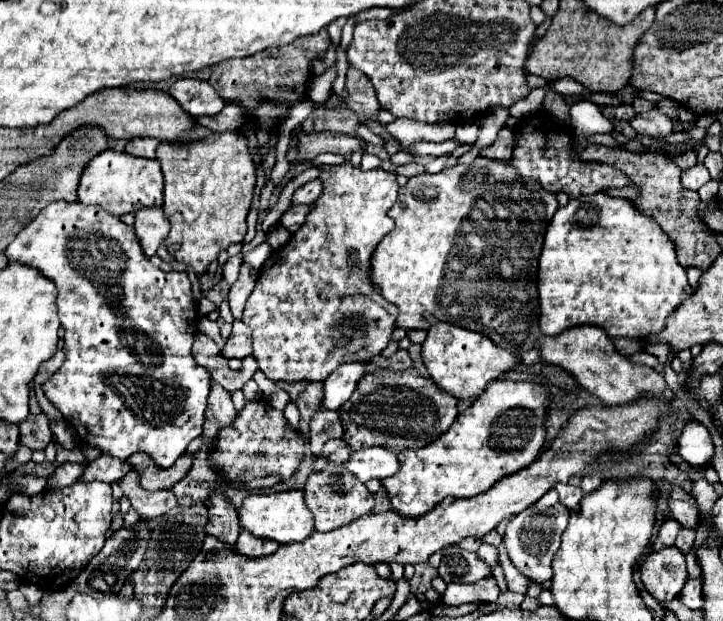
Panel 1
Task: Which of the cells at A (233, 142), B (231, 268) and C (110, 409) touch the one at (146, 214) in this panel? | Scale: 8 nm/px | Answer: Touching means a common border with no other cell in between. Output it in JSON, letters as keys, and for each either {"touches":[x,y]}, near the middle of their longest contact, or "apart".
{"A":{"touches":[169,223]},"B":"apart","C":{"touches":[139,243]}}

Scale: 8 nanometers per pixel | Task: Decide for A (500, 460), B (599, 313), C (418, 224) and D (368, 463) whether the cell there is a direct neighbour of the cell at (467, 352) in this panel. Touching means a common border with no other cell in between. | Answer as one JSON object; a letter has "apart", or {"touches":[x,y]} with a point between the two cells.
{"A":{"touches":[487,385]},"B":"apart","C":{"touches":[481,334]},"D":"apart"}

